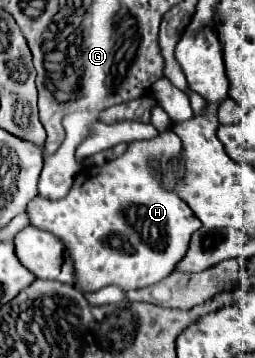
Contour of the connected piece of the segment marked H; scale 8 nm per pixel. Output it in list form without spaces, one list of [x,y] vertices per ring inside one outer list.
[[[169,128],[161,134],[157,134],[151,140],[141,140],[141,142],[131,142],[125,150],[123,156],[111,160],[109,164],[101,166],[87,166],[83,168],[75,180],[73,186],[69,188],[65,198],[59,200],[49,200],[43,196],[35,196],[29,206],[27,206],[27,216],[29,216],[29,226],[51,232],[57,236],[67,254],[69,260],[73,262],[75,270],[75,284],[81,292],[95,292],[107,284],[115,284],[119,288],[135,290],[135,288],[145,288],[151,286],[165,276],[169,276],[175,268],[175,264],[183,258],[189,238],[195,230],[201,228],[201,222],[195,218],[193,210],[181,202],[175,192],[167,192],[159,188],[159,182],[151,176],[151,158],[163,158],[169,160],[181,152],[181,140],[179,136]]]

